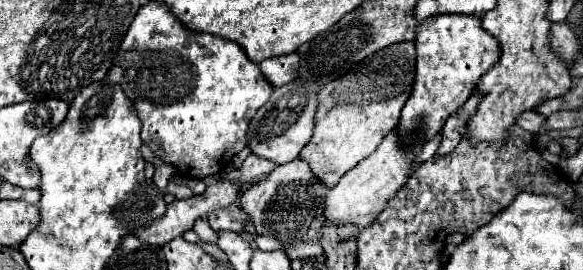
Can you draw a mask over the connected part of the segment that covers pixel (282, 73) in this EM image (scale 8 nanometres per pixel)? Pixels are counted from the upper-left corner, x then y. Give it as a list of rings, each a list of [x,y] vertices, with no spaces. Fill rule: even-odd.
[[[293,52],[293,54],[285,54],[285,56],[275,56],[275,58],[267,58],[263,60],[259,66],[261,66],[261,72],[265,74],[265,78],[275,86],[285,86],[287,82],[295,80],[297,78],[297,72],[299,72],[299,54]]]

